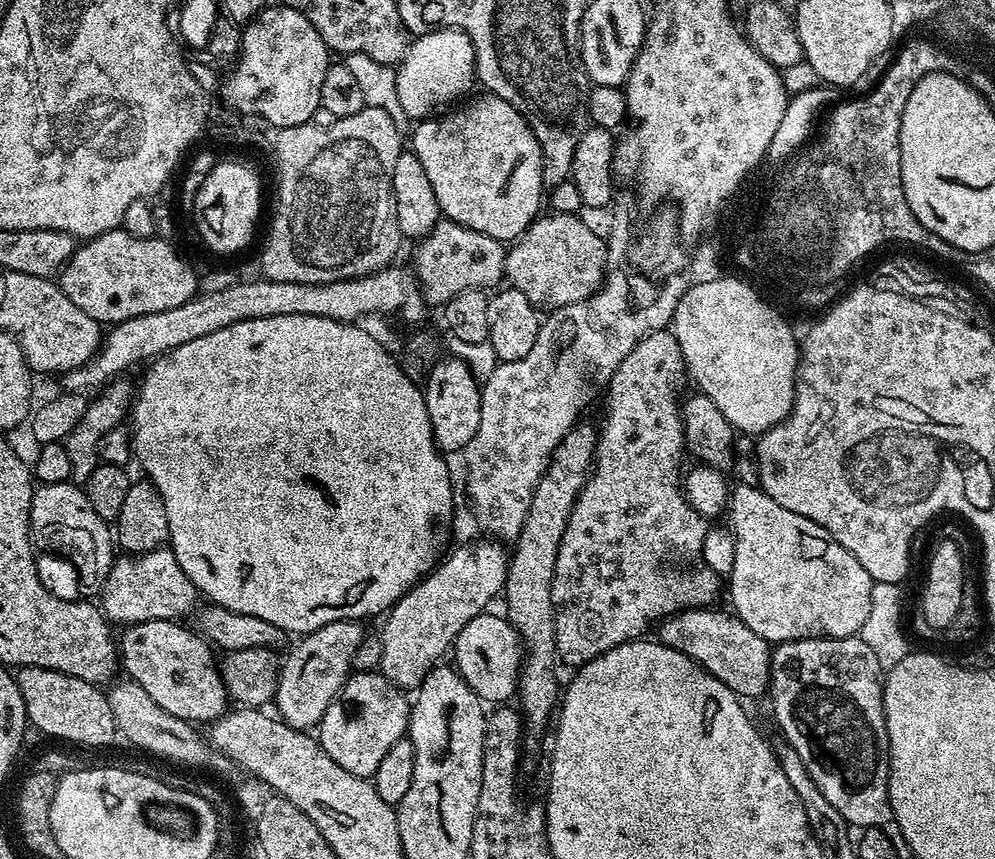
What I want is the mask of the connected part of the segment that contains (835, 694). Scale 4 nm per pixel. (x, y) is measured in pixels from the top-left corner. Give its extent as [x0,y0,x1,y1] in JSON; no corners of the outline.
[770,635,899,837]

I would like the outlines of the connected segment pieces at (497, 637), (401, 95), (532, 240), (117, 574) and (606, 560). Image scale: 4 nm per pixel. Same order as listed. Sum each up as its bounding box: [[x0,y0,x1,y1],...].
[[450,610,526,706],[396,28,476,122],[504,212,610,310],[102,546,198,626],[552,330,722,670]]

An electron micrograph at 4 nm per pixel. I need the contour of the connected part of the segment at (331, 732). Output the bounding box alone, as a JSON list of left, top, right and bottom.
[318,671,410,778]

